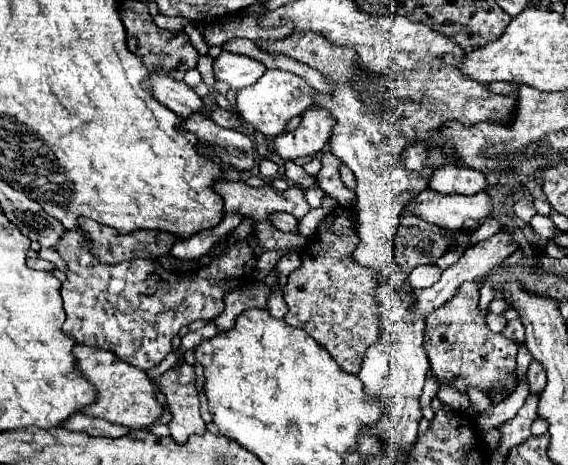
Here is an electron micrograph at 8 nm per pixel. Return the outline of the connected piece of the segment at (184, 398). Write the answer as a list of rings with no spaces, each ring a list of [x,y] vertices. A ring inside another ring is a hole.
[[[182,362],[176,368],[166,370],[154,382],[164,392],[166,406],[172,412],[172,420],[168,422],[168,428],[174,442],[184,444],[190,434],[204,434],[206,422],[200,416],[194,366]]]

